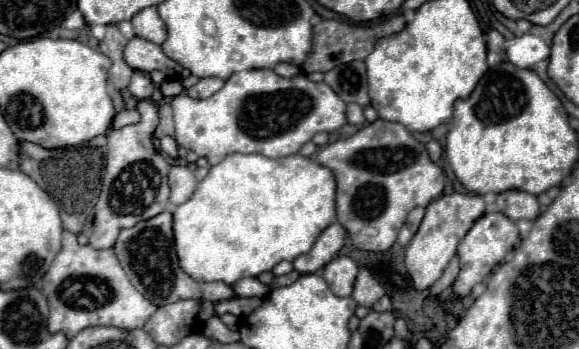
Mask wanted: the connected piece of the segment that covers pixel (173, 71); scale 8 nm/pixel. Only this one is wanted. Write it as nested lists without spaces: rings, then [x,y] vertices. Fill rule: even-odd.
[[[133,37],[127,45],[125,45],[125,63],[135,69],[135,71],[141,71],[141,73],[151,73],[153,69],[159,69],[163,73],[167,73],[167,77],[179,77],[179,73],[183,71],[183,67],[169,59],[159,45],[151,43],[151,41],[145,41],[145,39],[139,39],[139,37]]]

